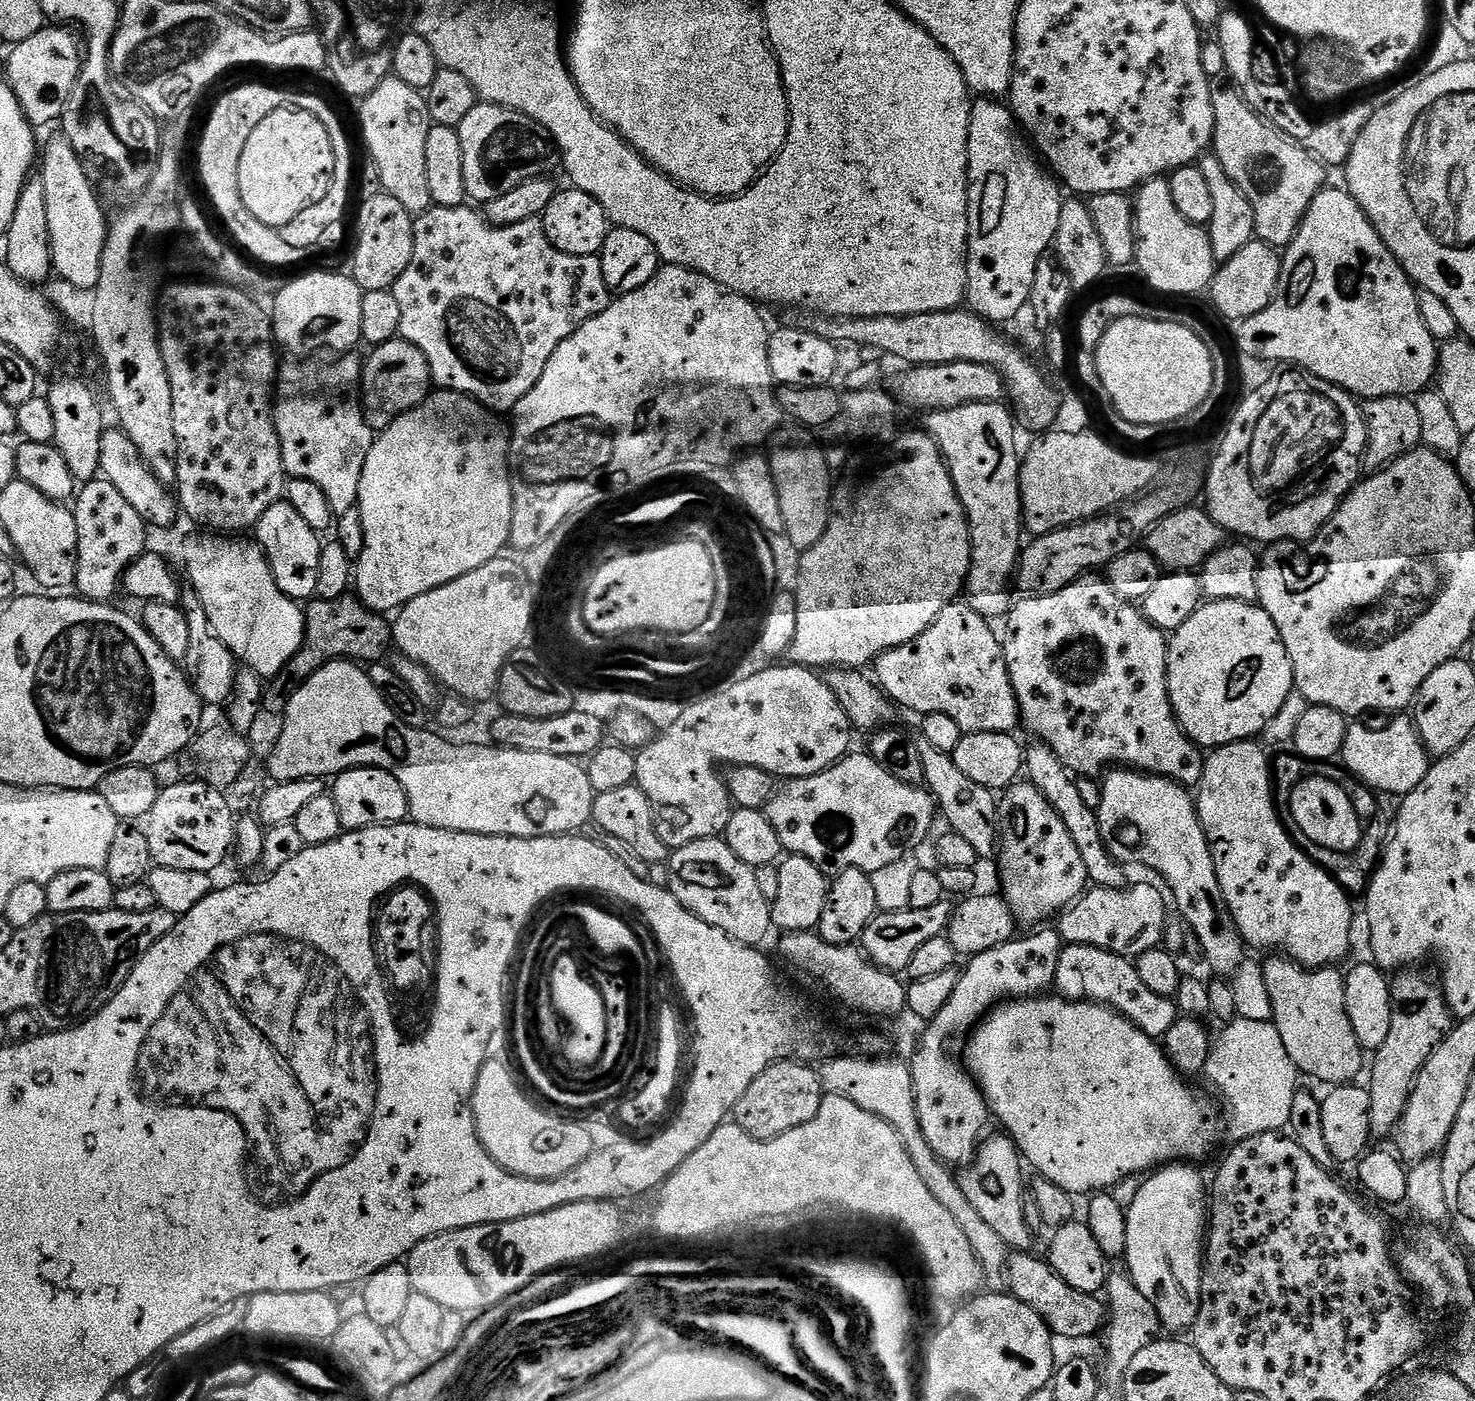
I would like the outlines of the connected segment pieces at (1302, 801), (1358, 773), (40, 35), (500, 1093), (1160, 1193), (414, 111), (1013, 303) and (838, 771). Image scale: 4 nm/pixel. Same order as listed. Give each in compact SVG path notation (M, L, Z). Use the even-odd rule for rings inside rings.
M1321 774L1307 775L1294 786L1289 806L1298 829L1302 830L1311 842L1325 847L1326 850L1338 852L1355 852L1359 848L1366 828L1360 815L1354 810L1354 802L1350 802L1340 782L1328 780Z
M1400 714L1393 720L1396 721L1385 728L1367 728L1360 724L1364 722L1349 723L1342 764L1351 775L1373 792L1396 794L1403 798L1416 789L1422 778L1426 778L1430 767L1430 753L1420 739L1411 715Z
M45 26L38 29L30 38L26 38L20 44L11 45L12 53L8 56L8 84L14 90L18 102L24 111L24 117L34 126L40 124L52 124L61 119L64 114L66 102L72 97L74 82L80 73L80 61L82 59L82 44L76 41L75 31L64 26Z
M492 1058L485 1063L476 1079L471 1105L472 1117L476 1119L476 1133L480 1135L482 1146L490 1158L508 1172L531 1180L556 1180L574 1170L574 1166L586 1162L586 1142L572 1142L574 1148L566 1148L562 1142L564 1134L554 1134L554 1114L551 1111L544 1112L540 1106L534 1112L524 1112L524 1103L528 1100L525 1093L520 1093L511 1070L502 1061ZM576 1146L582 1148L585 1154L576 1156Z
M1184 1162L1153 1171L1126 1215L1126 1271L1169 1333L1187 1333L1198 1318L1206 1251L1206 1180Z
M388 75L380 85L363 97L360 104L360 128L364 131L364 144L372 155L372 164L380 175L379 187L389 192L413 218L421 216L426 210L433 208L430 198L430 185L426 179L426 134L432 129L432 119L428 113L428 102L425 93L414 86L406 86L394 75Z
M980 98L972 105L968 131L968 291L966 304L985 322L1012 320L1032 298L1034 270L1053 247L1062 188L1042 167L1007 103Z
M849 754L845 756L843 760L839 760L838 763L833 764L831 768L827 768L825 772L820 772L816 776L792 778L785 784L788 785L786 785L785 788L783 785L783 787L777 791L775 798L770 801L766 809L770 826L774 826L774 830L780 839L780 847L785 853L810 858L810 862L814 862L818 867L825 870L857 868L858 870L871 874L882 870L882 866L894 866L894 862L905 859L909 854L912 854L912 851L914 851L928 835L930 835L929 837L933 835L932 823L935 822L936 816L938 820L938 804L934 796L932 800L930 793L923 792L925 790L923 787L898 782L898 778L894 778L894 774L890 774L870 754L864 754L864 756Z

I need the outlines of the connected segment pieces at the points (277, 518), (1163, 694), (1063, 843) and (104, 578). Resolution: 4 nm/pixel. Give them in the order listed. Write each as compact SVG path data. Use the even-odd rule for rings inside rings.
M287 499L278 501L262 514L254 529L254 540L263 550L274 582L282 594L297 602L308 602L316 596L322 536L310 530L309 524L298 515L294 506L288 504Z
M1081 578L1075 584L1066 586L1049 596L1029 595L1027 598L1020 598L1024 600L1017 599L1006 617L1008 633L1003 633L1002 636L1004 657L1010 674L1010 682L1014 686L1016 705L1020 708L1022 728L1025 728L1032 735L1032 738L1035 738L1039 743L1050 746L1050 750L1054 750L1054 754L1064 763L1064 767L1077 777L1096 775L1099 777L1105 770L1111 769L1113 766L1119 766L1124 770L1135 770L1153 776L1165 776L1167 780L1175 780L1185 786L1199 785L1204 773L1206 756L1201 749L1197 748L1192 739L1184 735L1172 709L1170 694L1168 693L1169 637L1160 629L1155 628L1139 607L1128 602L1117 602L1107 579L1088 579L1092 578Z
M1017 782L998 804L998 861L1004 901L1012 907L1017 925L1040 926L1072 907L1089 887L1082 854L1058 818L1054 806L1030 782Z
M103 478L87 481L77 491L74 513L78 536L75 591L85 600L111 601L111 596L121 591L124 572L149 547L149 525L144 523L142 514L138 514L138 510L126 502L124 495Z

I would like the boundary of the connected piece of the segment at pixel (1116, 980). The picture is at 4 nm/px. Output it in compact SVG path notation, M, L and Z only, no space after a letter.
M1081 944L1061 947L1055 991L1066 1000L1085 1000L1094 1004L1105 1004L1114 1012L1121 1012L1146 1035L1162 1038L1178 1019L1175 999L1154 994L1154 990L1147 988L1142 978L1138 978L1135 963L1131 959L1127 960L1128 958L1127 955L1119 952L1107 952L1101 948Z

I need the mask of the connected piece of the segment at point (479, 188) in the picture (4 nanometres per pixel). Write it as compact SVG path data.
M477 102L462 118L458 129L462 138L462 178L466 178L466 197L483 206L494 198L510 194L528 180L539 180L557 159L558 152L549 135L533 120L497 104Z

